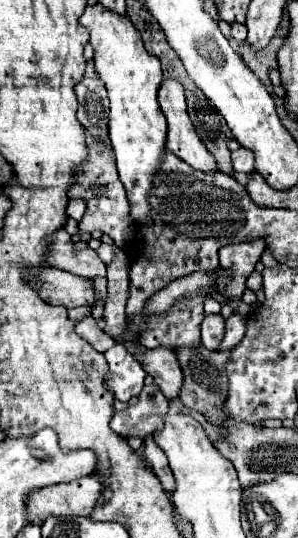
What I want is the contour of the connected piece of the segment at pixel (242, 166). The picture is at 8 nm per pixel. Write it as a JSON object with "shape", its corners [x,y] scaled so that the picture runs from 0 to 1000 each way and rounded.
{"shape":[[[805,273],[799,281],[779,281],[779,303],[785,303],[785,318],[799,322],[839,322],[852,318],[852,288],[846,281]]]}

